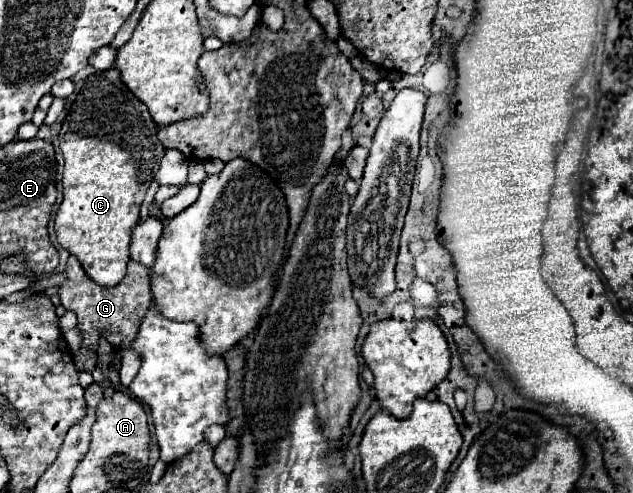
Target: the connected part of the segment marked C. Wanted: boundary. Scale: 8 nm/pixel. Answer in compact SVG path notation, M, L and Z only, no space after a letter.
M117 68L95 72L91 78L77 82L75 100L71 102L59 132L59 148L65 158L65 170L63 202L55 216L55 234L59 244L81 262L85 274L103 288L117 286L125 276L125 266L129 262L129 236L133 224L139 220L143 196L163 158L163 148L155 132L157 126L147 106L129 92Z

